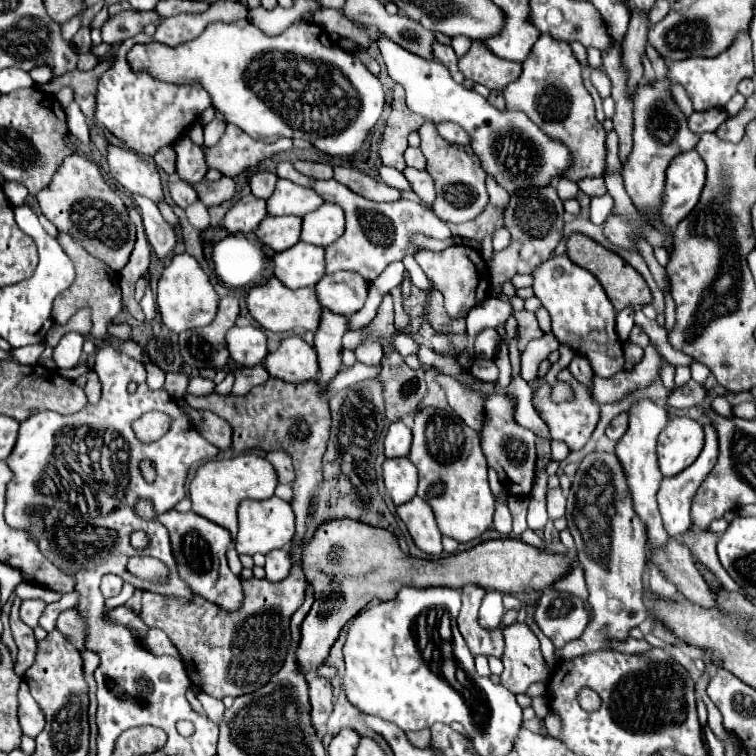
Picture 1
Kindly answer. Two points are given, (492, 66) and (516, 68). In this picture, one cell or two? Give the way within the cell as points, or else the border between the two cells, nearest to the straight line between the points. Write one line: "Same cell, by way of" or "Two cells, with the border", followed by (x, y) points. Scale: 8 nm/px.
Same cell, by way of (504, 67)

